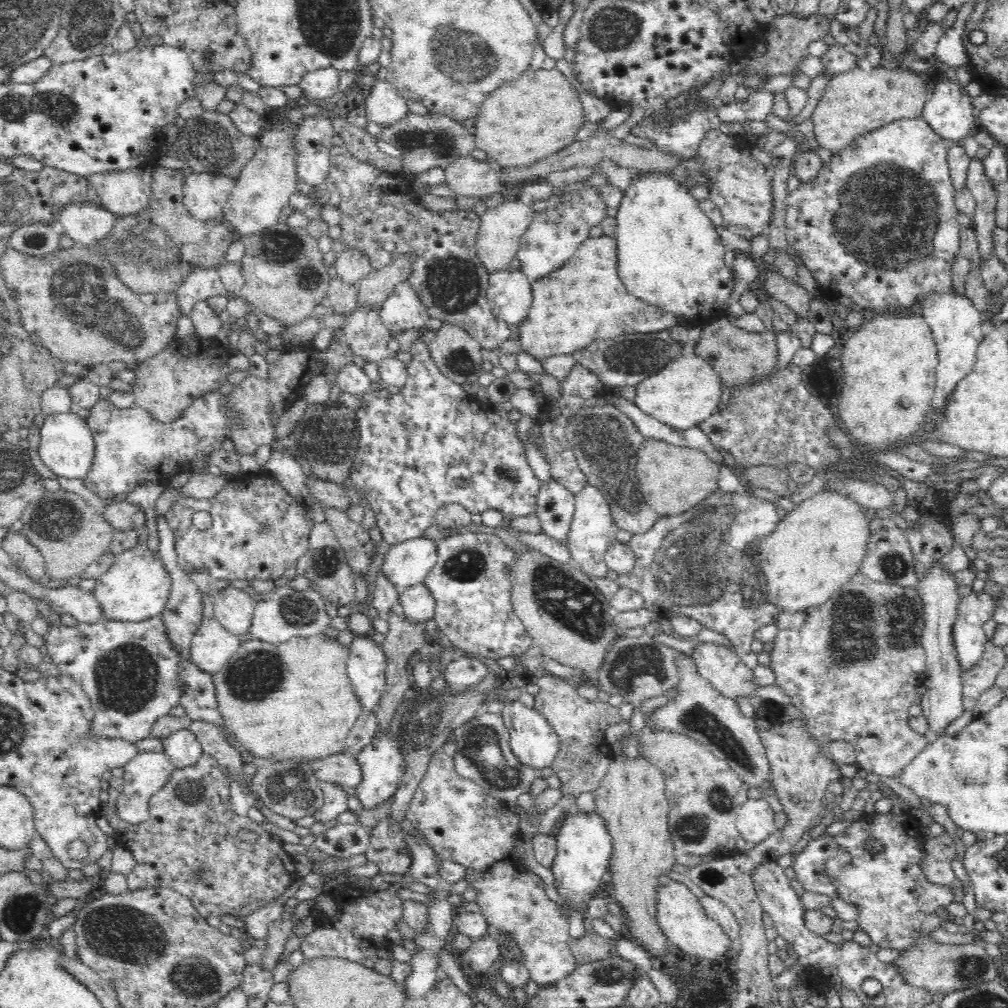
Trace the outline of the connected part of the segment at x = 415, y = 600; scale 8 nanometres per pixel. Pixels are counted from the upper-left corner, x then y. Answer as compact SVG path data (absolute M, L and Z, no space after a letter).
M425 583L407 589L399 596L398 609L412 626L426 624L435 615L435 601L426 589Z

